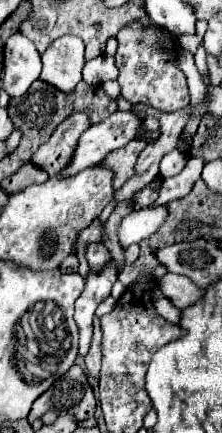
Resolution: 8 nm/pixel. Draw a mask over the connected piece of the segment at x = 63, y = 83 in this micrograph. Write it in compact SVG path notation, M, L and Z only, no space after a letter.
M63 35L55 39L41 55L43 71L39 79L63 93L73 91L81 81L81 69L85 65L83 49L83 41L75 35Z

